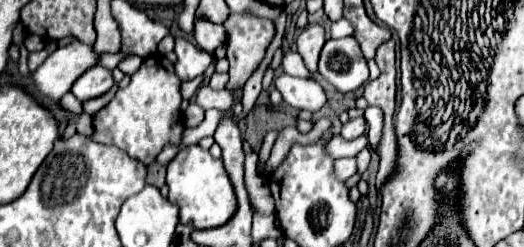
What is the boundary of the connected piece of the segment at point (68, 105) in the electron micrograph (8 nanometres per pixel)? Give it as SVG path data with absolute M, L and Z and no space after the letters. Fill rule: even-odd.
M68 92L60 100L61 106L65 109L74 112L75 114L80 114L83 112L82 102L80 102L76 97Z

